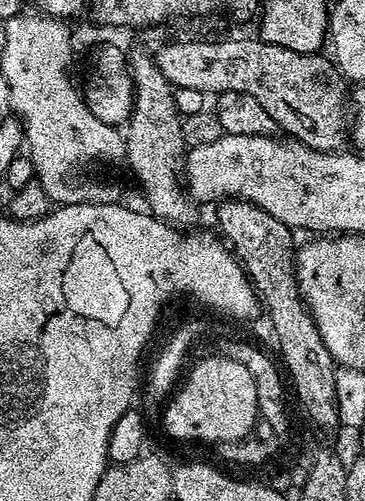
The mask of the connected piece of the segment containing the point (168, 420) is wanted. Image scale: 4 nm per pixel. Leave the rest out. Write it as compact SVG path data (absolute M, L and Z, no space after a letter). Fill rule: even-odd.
M231 355L204 356L192 369L187 369L182 383L171 393L170 399L163 405L162 423L164 428L176 440L201 440L204 444L233 444L243 436L249 436L258 423L258 394L254 391L254 378L242 362L232 359Z

